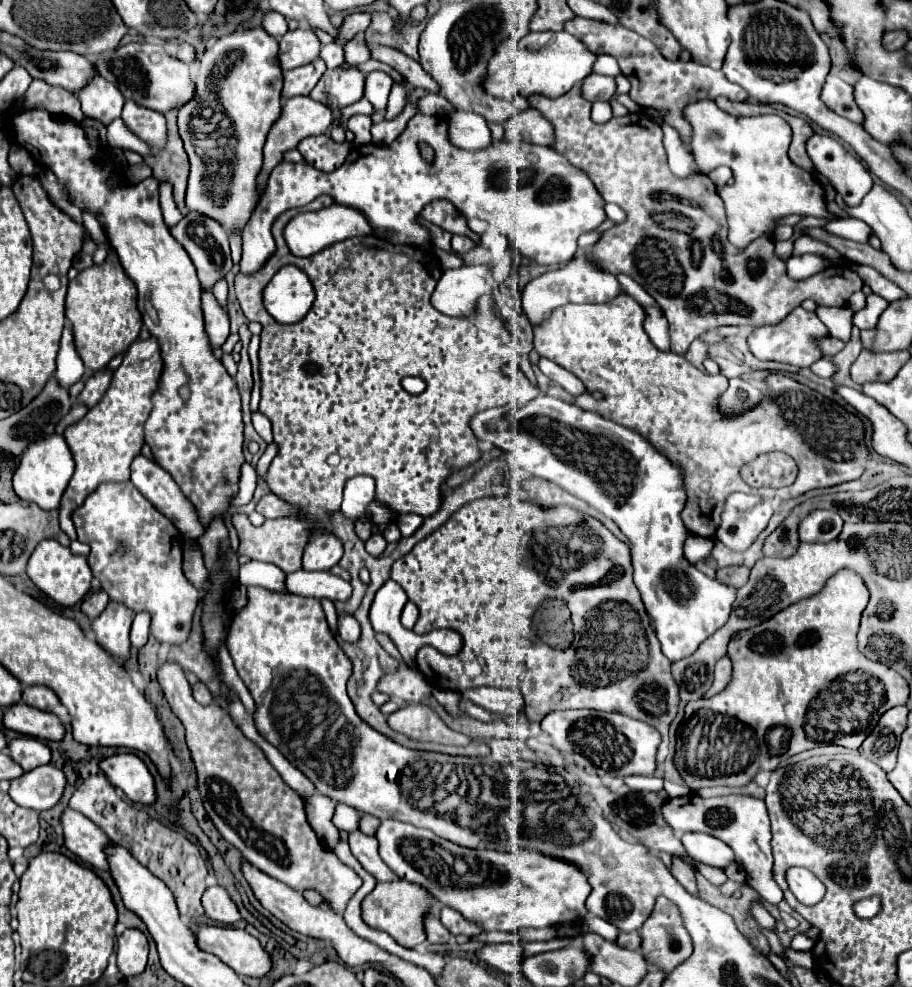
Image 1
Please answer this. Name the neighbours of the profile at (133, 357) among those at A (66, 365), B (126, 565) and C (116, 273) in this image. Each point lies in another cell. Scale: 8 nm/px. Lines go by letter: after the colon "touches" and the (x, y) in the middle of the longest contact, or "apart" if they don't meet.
A: apart
B: touches (85, 499)
C: touches (131, 344)

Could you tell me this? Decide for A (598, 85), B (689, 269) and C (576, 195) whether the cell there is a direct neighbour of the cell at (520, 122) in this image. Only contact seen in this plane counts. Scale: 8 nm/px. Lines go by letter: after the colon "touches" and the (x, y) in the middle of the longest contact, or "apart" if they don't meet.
A: apart
B: touches (547, 121)
C: touches (537, 144)

